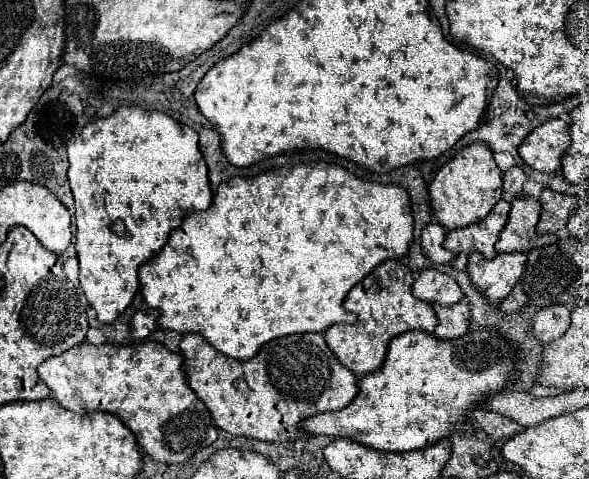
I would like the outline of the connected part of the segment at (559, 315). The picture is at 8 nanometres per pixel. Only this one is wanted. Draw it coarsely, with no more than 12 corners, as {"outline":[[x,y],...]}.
{"outline":[[558,304],[532,316],[532,338],[548,344],[568,330],[570,312]]}

